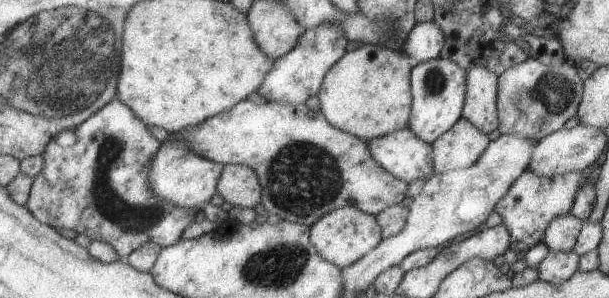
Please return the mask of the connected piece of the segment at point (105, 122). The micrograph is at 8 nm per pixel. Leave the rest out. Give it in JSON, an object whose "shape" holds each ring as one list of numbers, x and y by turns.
{"shape":[[116,98,79,127,61,131,49,143,44,154,45,168,34,179,27,207,37,219,54,229,70,229,77,234,84,234,91,241,109,243,125,261,133,251,148,242,161,248,175,245,185,237,185,229,197,219,199,211,203,212,203,209,177,207,169,201,163,201,151,189,149,175,153,171,153,159,163,145,131,107]]}

